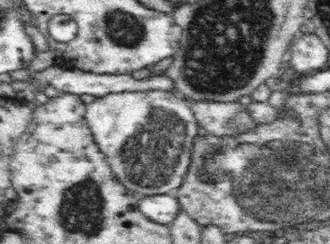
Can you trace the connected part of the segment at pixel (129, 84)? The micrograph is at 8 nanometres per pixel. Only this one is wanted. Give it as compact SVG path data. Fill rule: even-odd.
M53 65L46 70L34 72L34 77L42 87L52 84L57 90L63 90L69 94L78 96L94 95L96 98L102 98L109 94L118 93L147 93L147 92L167 92L178 94L178 87L175 80L166 73L164 75L154 75L150 78L135 79L130 74L99 75L95 72L86 72L83 70L65 70L59 66Z

